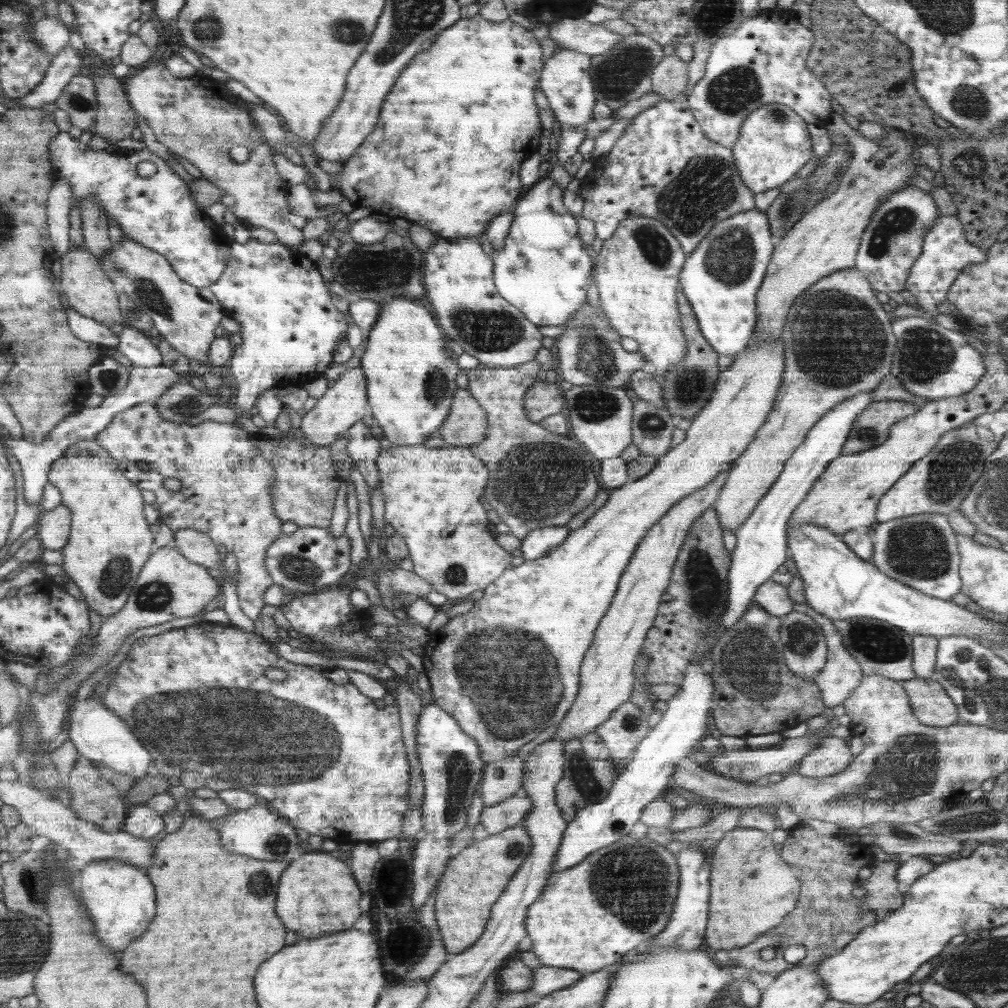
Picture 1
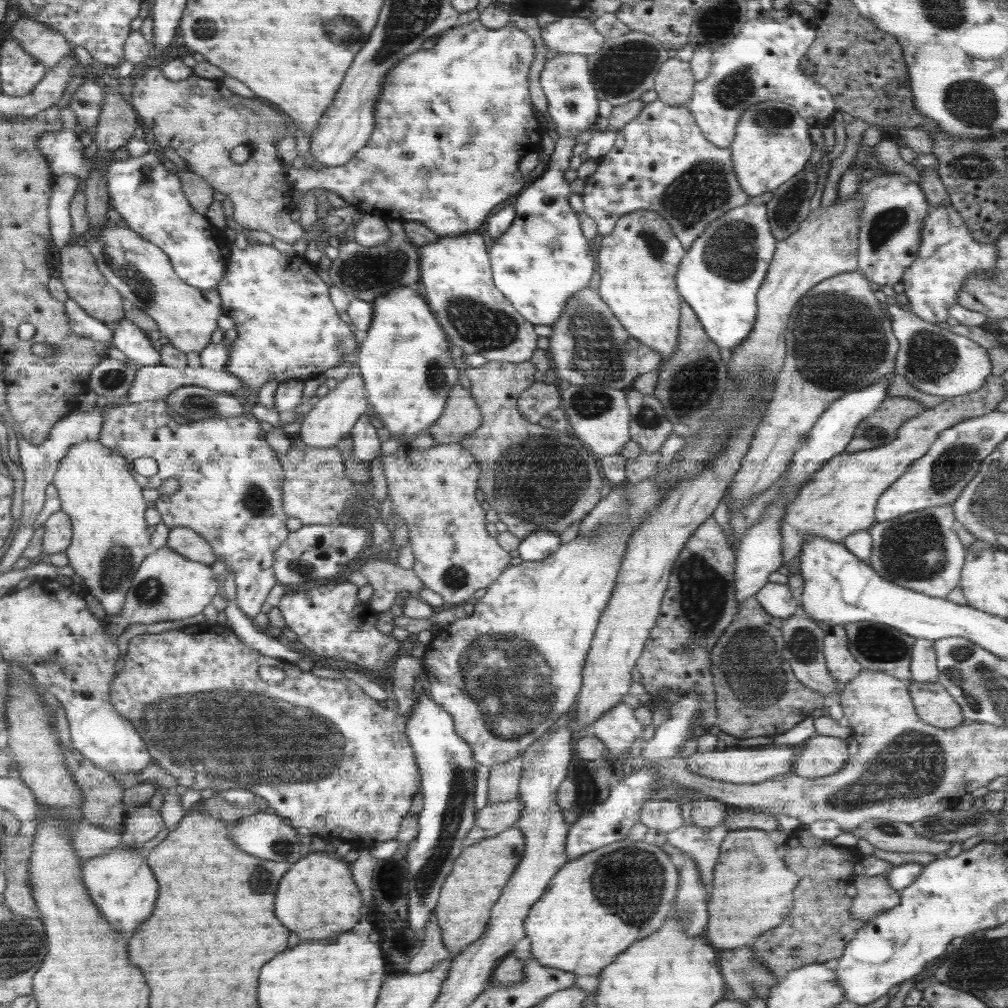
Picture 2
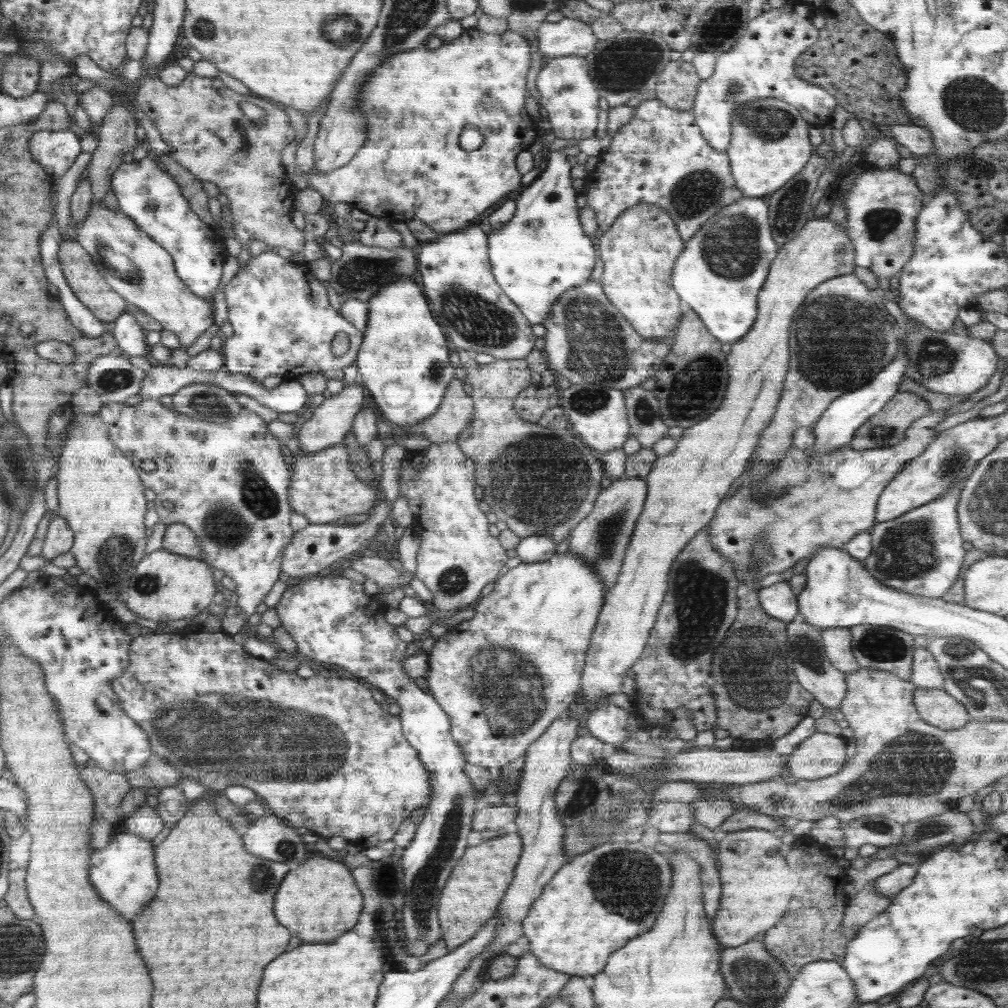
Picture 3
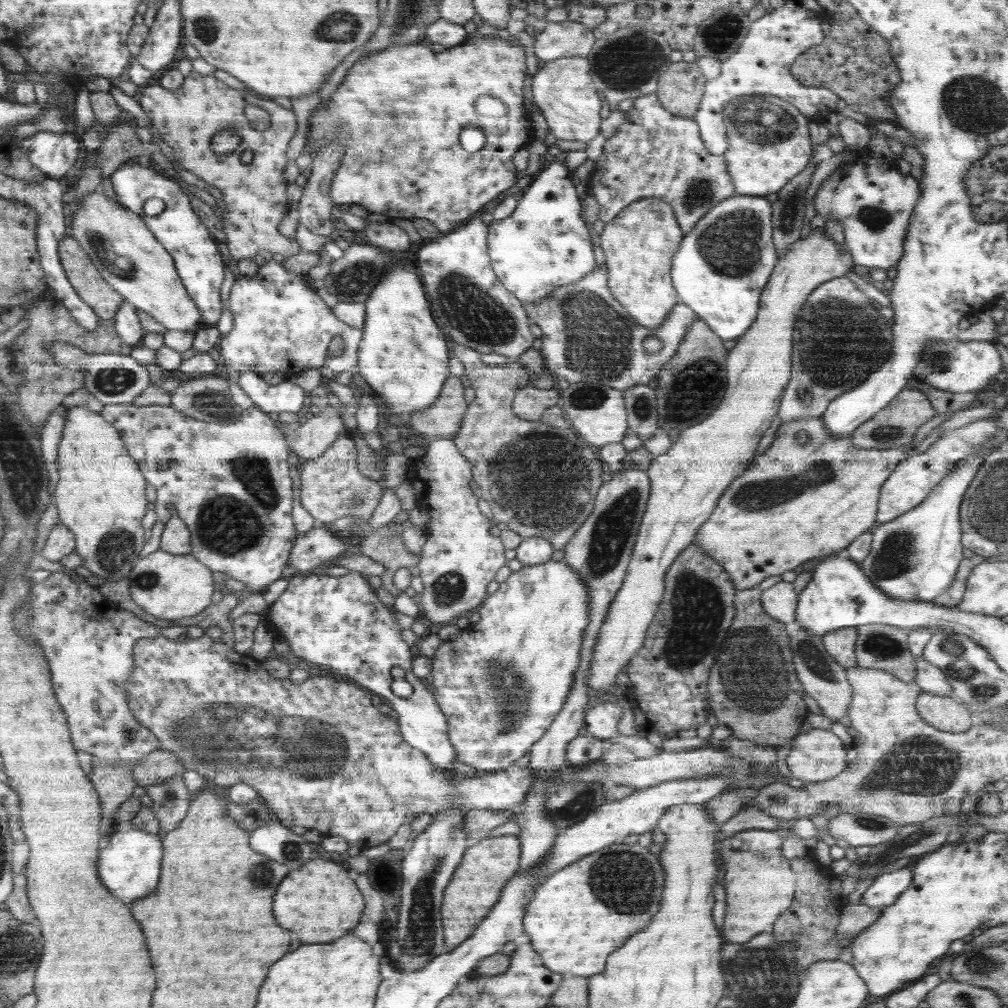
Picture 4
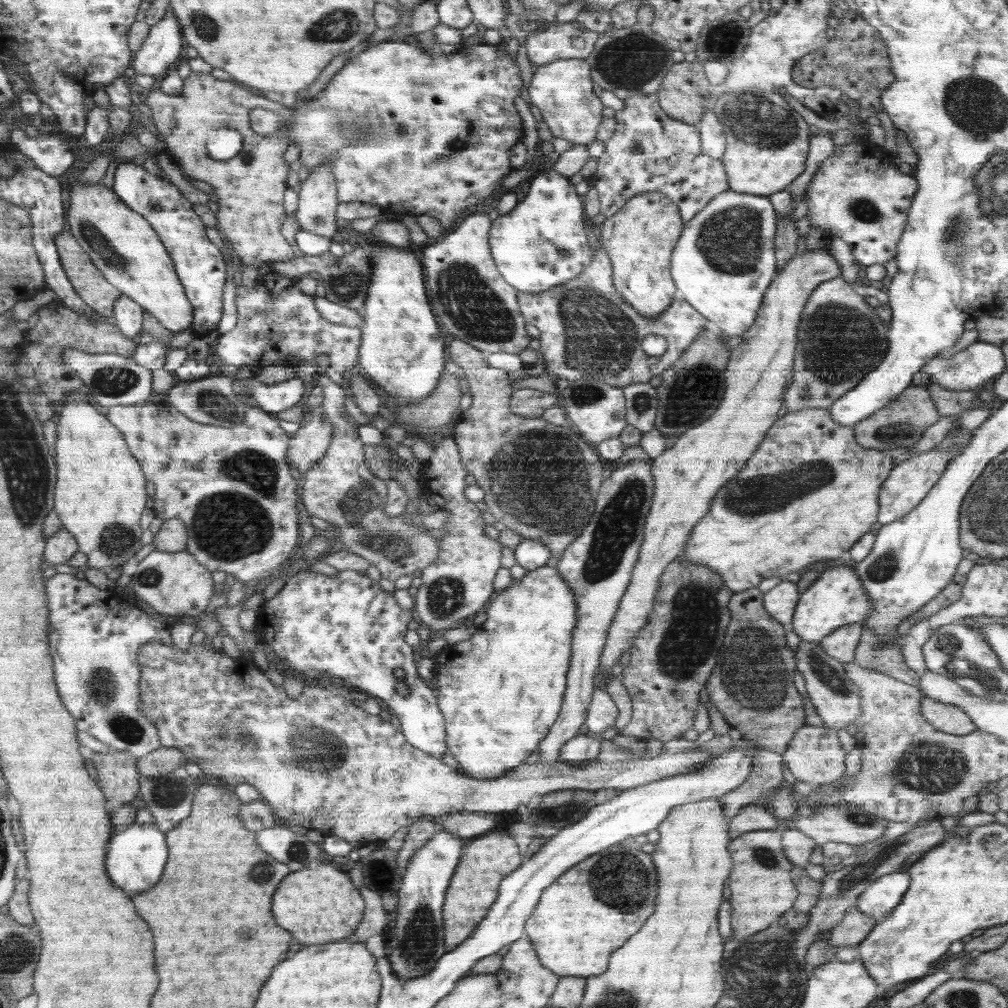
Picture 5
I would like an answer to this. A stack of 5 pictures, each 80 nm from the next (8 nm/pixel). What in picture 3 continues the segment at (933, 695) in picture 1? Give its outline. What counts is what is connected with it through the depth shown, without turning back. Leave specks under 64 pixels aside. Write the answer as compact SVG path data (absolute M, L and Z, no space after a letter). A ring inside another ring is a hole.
M917 686L913 703L924 722L942 730L956 730L969 723L967 708L943 688Z

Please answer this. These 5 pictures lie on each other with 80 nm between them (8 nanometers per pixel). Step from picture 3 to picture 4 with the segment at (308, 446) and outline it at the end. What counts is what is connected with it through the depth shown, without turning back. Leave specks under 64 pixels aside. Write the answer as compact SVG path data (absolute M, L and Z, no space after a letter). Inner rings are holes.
M329 404L322 411L315 410L311 418L296 431L283 427L277 419L276 422L278 429L286 434L286 438L290 438L290 448L301 461L322 456L345 428L340 413Z

